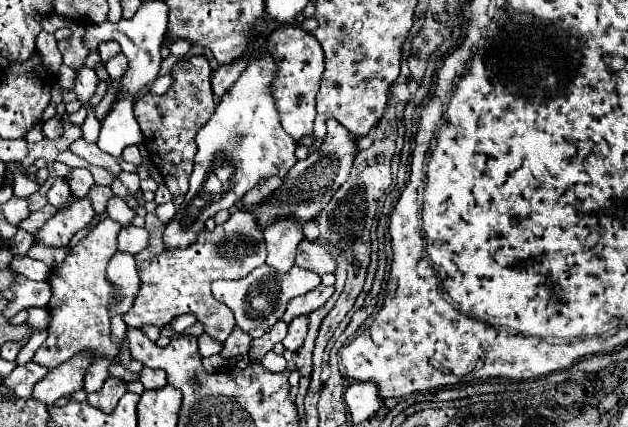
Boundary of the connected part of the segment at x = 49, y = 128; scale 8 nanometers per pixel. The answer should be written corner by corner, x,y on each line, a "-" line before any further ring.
53,116
43,124
43,134
47,138
59,138
63,134
63,120
59,116

